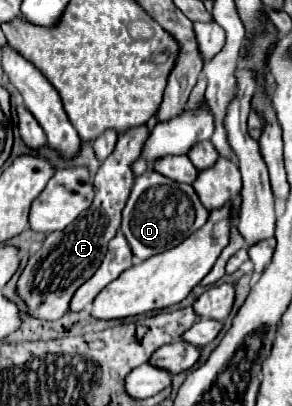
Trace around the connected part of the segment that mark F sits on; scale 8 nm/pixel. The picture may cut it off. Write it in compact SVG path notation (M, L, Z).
M146 126L134 128L132 132L124 132L124 136L118 136L118 144L114 152L102 162L98 174L94 176L94 202L88 210L84 210L68 228L62 232L50 232L42 244L42 248L32 254L22 268L18 282L16 282L16 296L24 300L28 314L40 320L58 320L68 310L68 300L72 300L72 292L80 284L84 284L102 264L108 242L118 234L120 222L122 222L122 210L126 206L134 174L130 170L130 164L138 160L140 148L144 146L144 140L148 138Z

